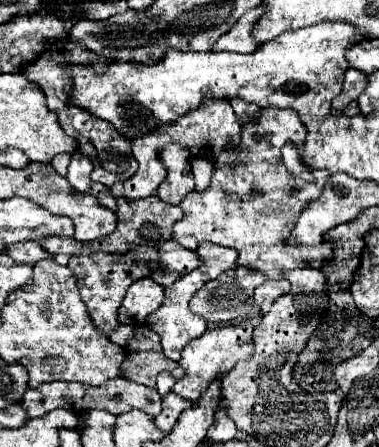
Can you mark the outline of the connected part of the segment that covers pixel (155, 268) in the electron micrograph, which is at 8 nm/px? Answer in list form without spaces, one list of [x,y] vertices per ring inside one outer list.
[[[169,239],[159,249],[157,247],[139,245],[137,249],[131,249],[129,253],[103,253],[103,251],[95,251],[95,253],[91,253],[87,257],[73,255],[69,259],[67,267],[73,271],[75,277],[79,277],[77,285],[79,285],[79,291],[81,291],[81,299],[87,305],[89,315],[91,315],[97,331],[107,335],[107,333],[115,331],[117,325],[119,325],[119,317],[117,317],[119,305],[121,305],[123,297],[125,297],[127,287],[133,281],[137,281],[141,277],[151,277],[159,285],[167,287],[177,277],[189,273],[197,265],[199,265],[199,259],[197,259],[195,251],[189,251],[189,249],[185,249],[179,243]]]

